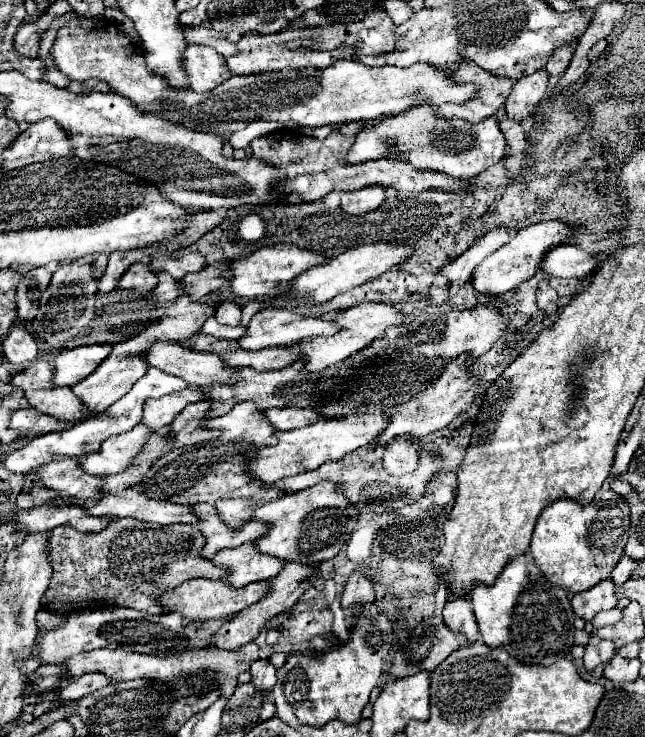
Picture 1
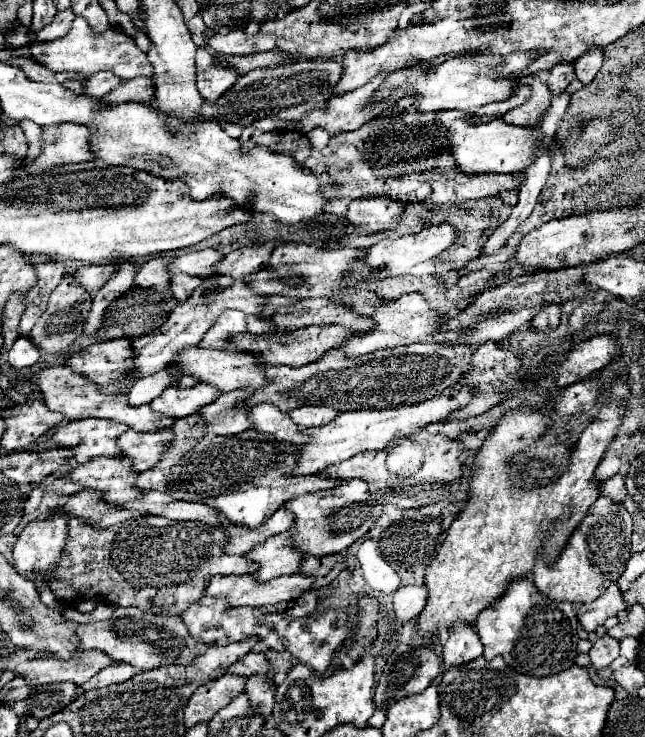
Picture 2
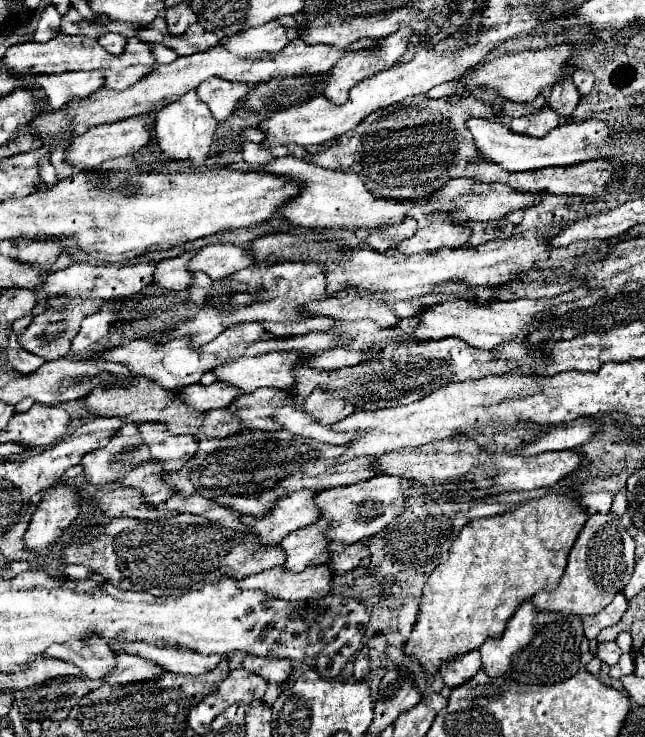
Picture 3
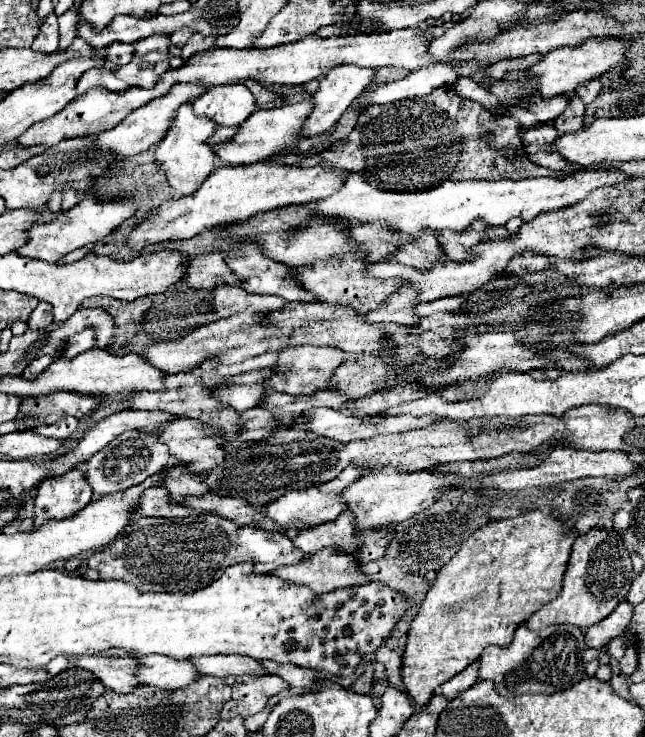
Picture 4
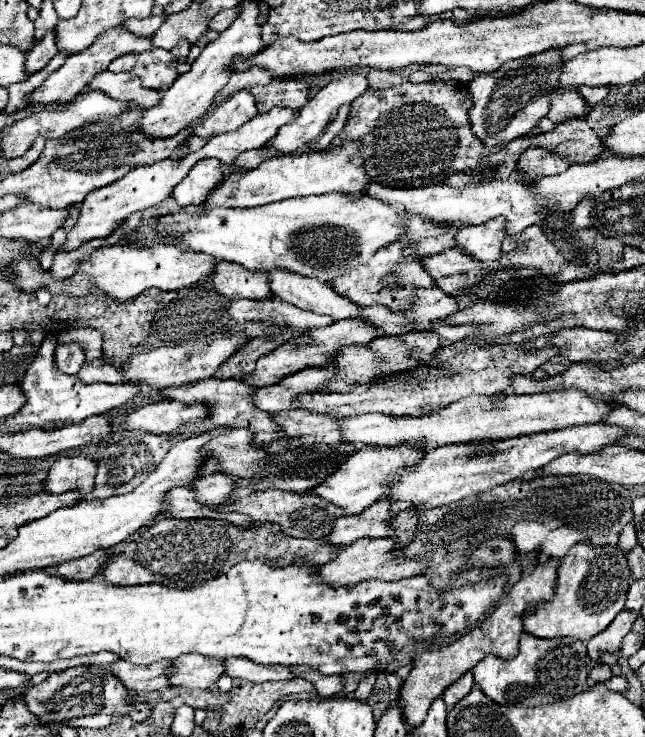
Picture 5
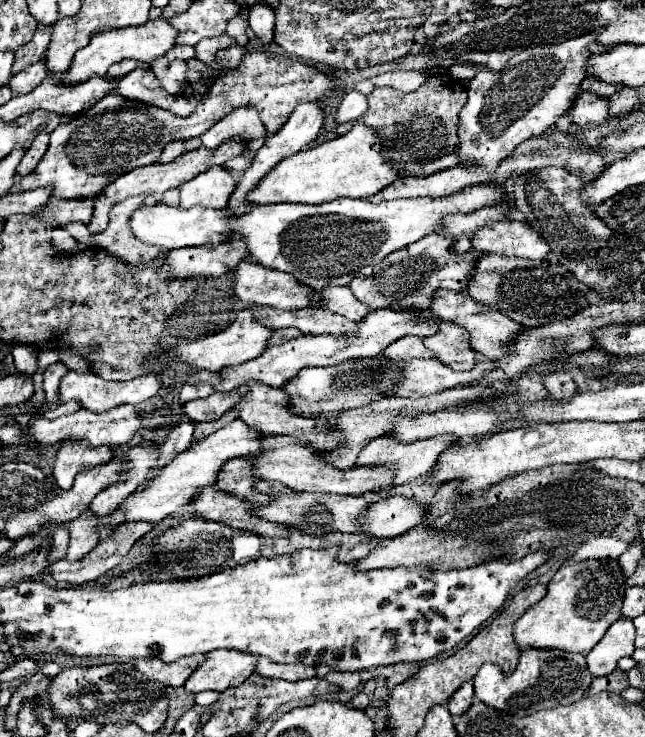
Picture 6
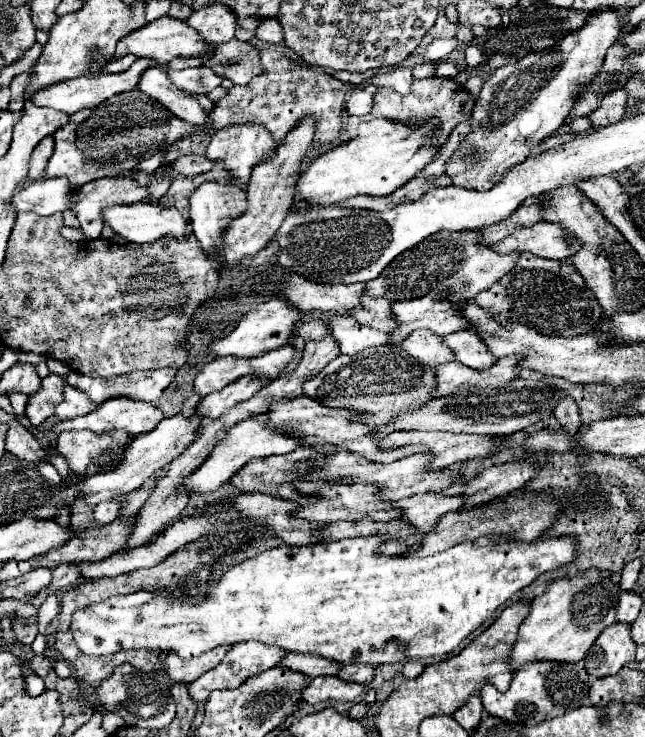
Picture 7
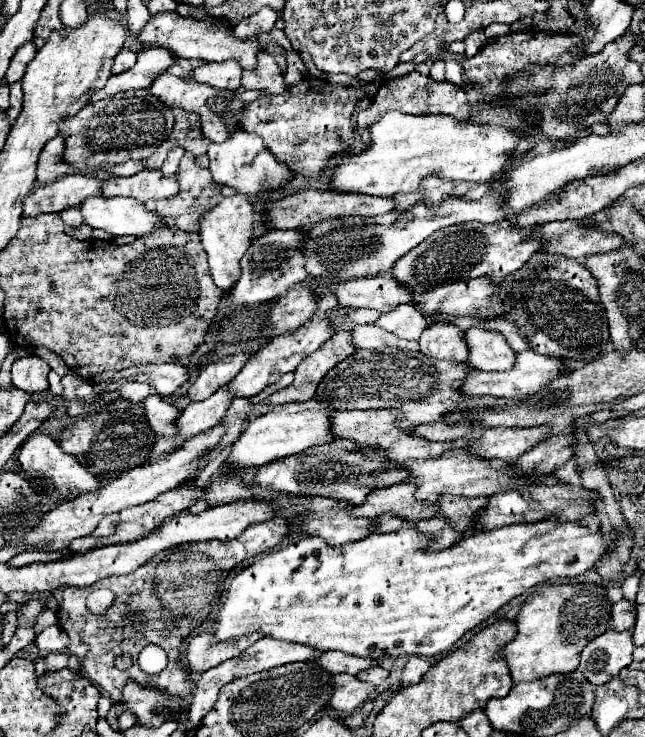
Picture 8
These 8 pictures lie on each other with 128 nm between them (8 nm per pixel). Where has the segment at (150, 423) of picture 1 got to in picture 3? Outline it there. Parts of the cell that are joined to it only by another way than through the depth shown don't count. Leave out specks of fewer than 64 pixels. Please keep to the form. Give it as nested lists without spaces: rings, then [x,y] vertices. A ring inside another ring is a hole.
[[[216,382],[210,386],[202,386],[202,384],[186,386],[180,396],[192,408],[206,412],[206,410],[214,410],[214,408],[228,408],[238,396],[242,396],[242,392],[230,384]]]

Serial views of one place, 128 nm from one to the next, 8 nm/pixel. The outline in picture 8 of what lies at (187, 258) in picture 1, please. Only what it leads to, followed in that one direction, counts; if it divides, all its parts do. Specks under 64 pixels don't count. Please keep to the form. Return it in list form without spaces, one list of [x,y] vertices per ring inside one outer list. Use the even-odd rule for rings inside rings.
[[[404,304],[402,308],[396,308],[396,312],[382,314],[376,320],[376,326],[386,328],[388,332],[394,332],[406,340],[420,340],[422,332],[428,326],[428,320],[424,320],[424,316],[414,306]]]

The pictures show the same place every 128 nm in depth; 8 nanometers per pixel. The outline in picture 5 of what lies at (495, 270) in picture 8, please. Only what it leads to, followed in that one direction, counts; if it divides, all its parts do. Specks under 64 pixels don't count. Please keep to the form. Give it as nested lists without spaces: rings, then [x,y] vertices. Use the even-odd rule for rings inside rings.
[[[394,242],[382,250],[378,250],[370,264],[362,264],[362,268],[356,268],[354,272],[346,276],[338,276],[338,280],[332,280],[332,288],[340,292],[342,296],[348,296],[358,306],[374,306],[382,304],[388,306],[394,312],[402,312],[404,308],[412,308],[414,292],[418,288],[430,288],[434,286],[434,278],[428,276],[428,272],[422,266],[422,254],[412,252],[404,254],[404,248],[408,248],[406,242]]]

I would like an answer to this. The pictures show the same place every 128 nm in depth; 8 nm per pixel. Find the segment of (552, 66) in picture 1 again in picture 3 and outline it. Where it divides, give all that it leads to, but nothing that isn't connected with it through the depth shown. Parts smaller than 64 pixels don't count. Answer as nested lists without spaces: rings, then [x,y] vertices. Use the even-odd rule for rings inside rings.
[[[568,76],[562,78],[562,80],[550,90],[550,100],[548,100],[548,104],[550,104],[550,108],[556,110],[562,118],[570,118],[572,112],[574,112],[574,108],[578,106],[578,102],[580,102],[580,94],[578,94],[578,90],[574,88],[572,78],[568,78]]]

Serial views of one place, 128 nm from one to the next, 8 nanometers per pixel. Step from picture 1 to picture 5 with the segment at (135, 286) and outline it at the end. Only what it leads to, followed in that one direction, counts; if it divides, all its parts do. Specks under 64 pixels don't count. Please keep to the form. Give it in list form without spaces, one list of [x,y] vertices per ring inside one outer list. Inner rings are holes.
[[[220,262],[212,274],[216,290],[230,300],[268,300],[274,298],[270,290],[270,278],[266,272],[252,272],[234,262]]]

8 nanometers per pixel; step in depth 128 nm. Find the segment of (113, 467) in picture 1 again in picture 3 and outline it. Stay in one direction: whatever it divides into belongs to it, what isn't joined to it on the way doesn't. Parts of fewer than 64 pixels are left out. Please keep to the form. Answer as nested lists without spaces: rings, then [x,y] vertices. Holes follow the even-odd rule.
[[[160,432],[160,438],[148,444],[154,460],[162,460],[168,472],[178,472],[198,450],[196,436],[168,436]]]

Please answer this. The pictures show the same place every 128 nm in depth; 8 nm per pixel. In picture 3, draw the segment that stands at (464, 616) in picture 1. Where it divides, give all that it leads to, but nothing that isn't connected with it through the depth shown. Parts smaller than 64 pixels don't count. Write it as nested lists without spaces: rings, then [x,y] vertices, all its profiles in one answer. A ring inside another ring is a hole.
[[[474,650],[466,656],[460,656],[460,660],[452,660],[446,664],[446,674],[444,674],[444,684],[448,688],[456,688],[462,686],[464,682],[468,682],[478,670],[482,668],[480,662],[480,652]]]

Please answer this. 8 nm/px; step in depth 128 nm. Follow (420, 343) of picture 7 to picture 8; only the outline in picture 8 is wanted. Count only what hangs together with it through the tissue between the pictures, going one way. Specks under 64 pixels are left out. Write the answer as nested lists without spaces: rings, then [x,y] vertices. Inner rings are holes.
[[[448,322],[430,324],[426,332],[422,334],[422,340],[418,340],[420,352],[430,358],[440,360],[468,360],[468,344],[464,338],[464,332]]]

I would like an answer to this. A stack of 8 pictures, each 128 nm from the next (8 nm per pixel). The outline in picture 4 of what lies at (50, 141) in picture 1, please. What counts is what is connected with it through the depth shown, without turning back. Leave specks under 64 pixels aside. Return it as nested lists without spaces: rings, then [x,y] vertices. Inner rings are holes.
[[[176,84],[168,94],[152,100],[150,104],[134,110],[130,116],[126,116],[116,128],[112,128],[110,132],[100,132],[98,136],[94,136],[94,142],[98,148],[102,150],[112,150],[116,160],[126,160],[132,158],[140,152],[146,152],[150,148],[154,148],[156,144],[160,144],[160,140],[166,136],[166,132],[172,128],[172,120],[178,112],[178,108],[182,104],[188,104],[192,100],[196,100],[198,96],[202,96],[208,88],[200,86],[200,84]]]

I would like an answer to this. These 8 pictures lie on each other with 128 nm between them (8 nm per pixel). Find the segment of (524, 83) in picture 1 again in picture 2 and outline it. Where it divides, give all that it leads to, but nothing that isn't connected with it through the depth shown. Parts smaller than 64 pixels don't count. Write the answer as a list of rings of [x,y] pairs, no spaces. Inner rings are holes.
[[[532,76],[530,88],[532,88],[532,96],[528,98],[528,102],[522,108],[514,108],[512,112],[506,112],[506,116],[502,116],[502,120],[506,124],[528,126],[528,128],[536,128],[538,126],[540,118],[550,108],[552,96],[550,96],[550,90],[546,88],[546,84],[538,76]]]

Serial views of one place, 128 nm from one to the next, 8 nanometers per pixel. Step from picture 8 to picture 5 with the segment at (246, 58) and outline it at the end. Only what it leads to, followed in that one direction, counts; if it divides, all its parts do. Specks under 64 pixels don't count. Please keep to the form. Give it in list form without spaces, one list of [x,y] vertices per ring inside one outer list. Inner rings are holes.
[[[116,26],[116,28],[110,28],[106,32],[102,32],[94,44],[90,48],[86,48],[84,52],[80,54],[72,54],[66,58],[64,66],[60,70],[56,70],[32,96],[30,96],[30,104],[68,104],[72,102],[88,84],[90,80],[104,72],[108,68],[108,64],[112,60],[116,60],[118,56],[124,56],[124,54],[142,54],[142,52],[148,52],[152,50],[152,38],[140,38],[140,36],[134,36],[132,32],[128,32],[124,26]]]

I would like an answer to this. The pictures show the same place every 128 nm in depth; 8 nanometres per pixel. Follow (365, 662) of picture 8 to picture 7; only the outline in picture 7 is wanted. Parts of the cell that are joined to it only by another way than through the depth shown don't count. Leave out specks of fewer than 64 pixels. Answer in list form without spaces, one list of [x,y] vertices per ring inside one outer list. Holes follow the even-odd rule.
[[[290,652],[290,656],[286,656],[286,660],[280,666],[286,666],[286,668],[302,672],[302,674],[308,674],[312,678],[324,676],[324,674],[336,676],[342,668],[340,662],[328,660],[328,658],[318,656],[318,654],[292,654],[292,652]]]

